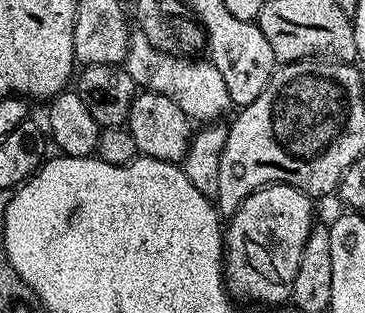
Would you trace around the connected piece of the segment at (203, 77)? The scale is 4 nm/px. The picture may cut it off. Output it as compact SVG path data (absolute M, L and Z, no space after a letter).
M132 31L125 67L136 86L149 92L165 94L165 98L173 98L173 102L177 102L177 106L181 106L181 110L185 110L185 114L190 116L192 121L218 121L222 117L219 115L226 108L232 107L229 90L225 87L225 78L221 78L221 70L217 70L215 64L203 58L170 56L144 32Z

